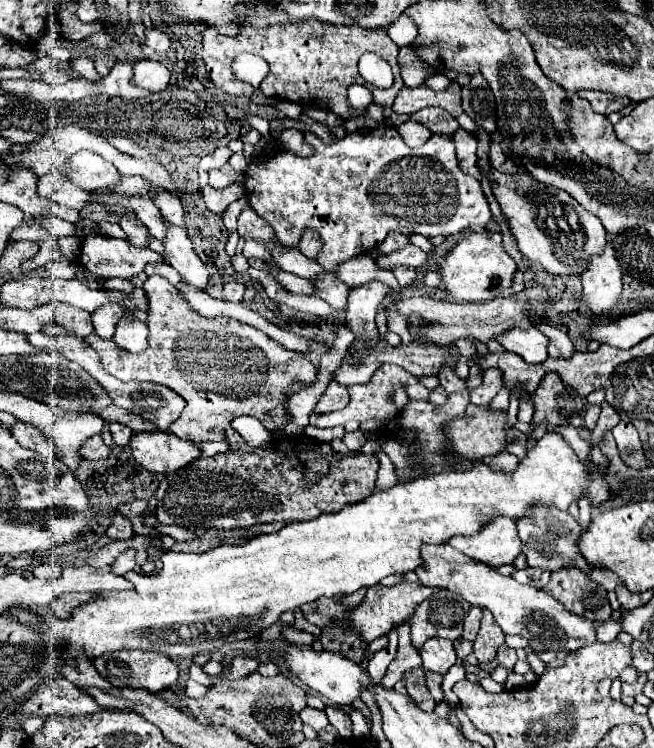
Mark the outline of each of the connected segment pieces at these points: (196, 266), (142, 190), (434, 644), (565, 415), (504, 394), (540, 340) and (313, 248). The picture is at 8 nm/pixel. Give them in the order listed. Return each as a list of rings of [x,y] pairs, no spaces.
[[[163,218],[167,234],[163,238],[163,248],[167,254],[167,262],[181,274],[181,278],[197,288],[205,288],[209,282],[209,274],[205,264],[193,250],[193,244],[185,232],[185,228],[173,226]]]
[[[123,176],[121,184],[113,186],[111,190],[119,192],[119,194],[125,194],[125,196],[141,194],[141,196],[149,198],[149,182],[145,178],[141,178],[141,176]]]
[[[431,638],[423,644],[419,650],[423,658],[423,668],[437,672],[437,674],[447,674],[447,670],[455,664],[457,654],[453,648],[451,640],[441,640],[441,638]]]
[[[547,374],[547,378],[543,378],[543,382],[533,394],[533,400],[533,424],[545,424],[547,430],[569,426],[571,416],[587,408],[587,402],[579,398],[579,394],[575,394],[575,390],[571,390],[557,374]]]
[[[503,386],[496,397],[489,403],[489,407],[497,411],[506,410],[509,407],[509,398],[510,393],[508,389]]]
[[[535,326],[527,330],[511,330],[511,334],[503,334],[503,338],[497,338],[509,352],[519,354],[523,360],[531,364],[541,364],[549,358],[547,346],[549,338],[541,334]]]
[[[305,230],[303,238],[299,242],[299,250],[307,258],[313,258],[313,254],[319,254],[319,250],[321,250],[321,238],[319,238],[319,234],[315,230]]]

